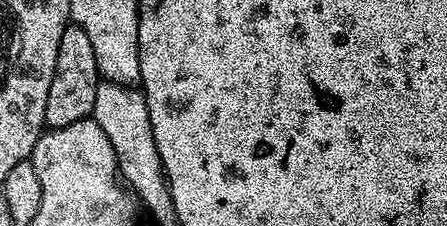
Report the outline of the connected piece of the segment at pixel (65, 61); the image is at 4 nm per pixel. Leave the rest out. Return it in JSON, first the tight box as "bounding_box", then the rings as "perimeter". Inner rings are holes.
{"bounding_box":[45,24,101,129],"perimeter":[[[68,24],[62,31],[62,43],[58,43],[58,63],[54,67],[54,79],[50,79],[50,95],[46,95],[45,126],[48,129],[70,127],[70,123],[91,117],[96,87],[101,80],[100,68],[94,59],[94,46],[86,31],[78,24]]]}

